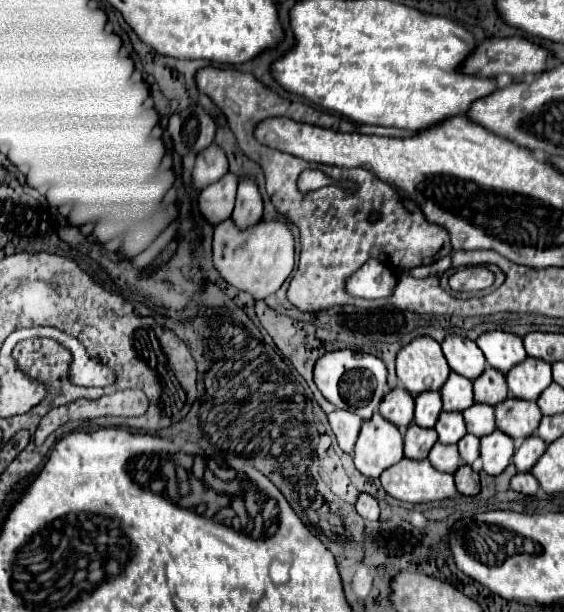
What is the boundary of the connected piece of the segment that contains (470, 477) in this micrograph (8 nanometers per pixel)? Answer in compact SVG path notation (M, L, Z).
M461 464L461 468L453 474L455 476L455 484L457 490L465 496L473 496L479 492L479 474L475 470L471 470L471 466Z

